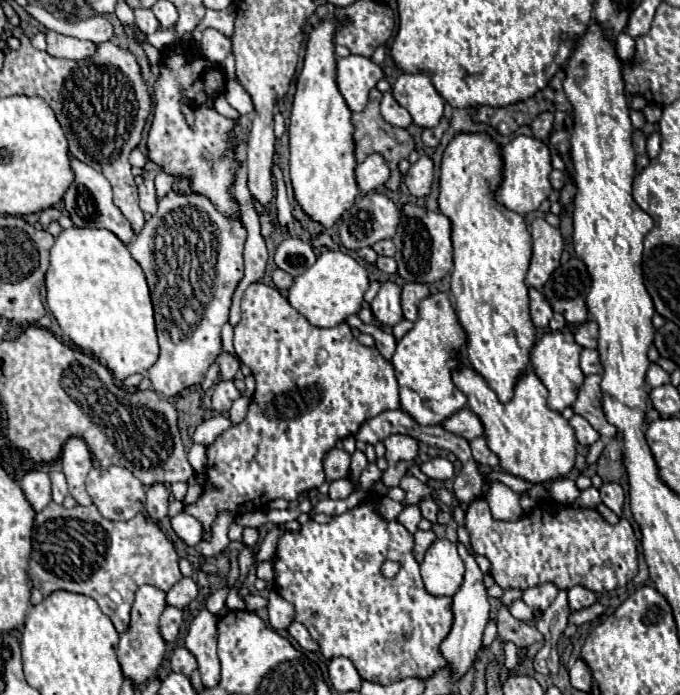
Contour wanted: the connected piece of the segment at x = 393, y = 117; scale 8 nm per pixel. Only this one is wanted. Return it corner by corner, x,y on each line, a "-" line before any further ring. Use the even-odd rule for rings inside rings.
384,93
380,111
382,111
382,117
384,117
390,125
394,125
394,127
404,127
404,129
406,129
406,127
412,125
410,113
408,113
390,93

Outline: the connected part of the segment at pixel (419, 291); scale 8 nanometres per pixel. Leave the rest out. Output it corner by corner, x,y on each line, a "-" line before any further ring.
406,283
402,287
402,313
404,313
404,319
416,321
418,305
428,295
430,295
428,285
424,285
424,283

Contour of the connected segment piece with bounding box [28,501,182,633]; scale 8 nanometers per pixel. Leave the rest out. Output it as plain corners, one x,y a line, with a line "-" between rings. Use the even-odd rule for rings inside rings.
54,501
34,519
28,575
44,597
58,589
92,597
102,613
110,617
118,633
128,629
138,587
154,585
168,591
182,579
174,545
152,519
144,517
144,513
138,513
130,521
110,521
102,517
96,505
66,509

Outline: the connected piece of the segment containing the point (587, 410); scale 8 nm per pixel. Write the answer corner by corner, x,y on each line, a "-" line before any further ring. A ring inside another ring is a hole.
588,375
578,391
578,399
572,409
574,413
582,415
602,437
616,437
616,427
610,425
602,413
600,397
600,375

